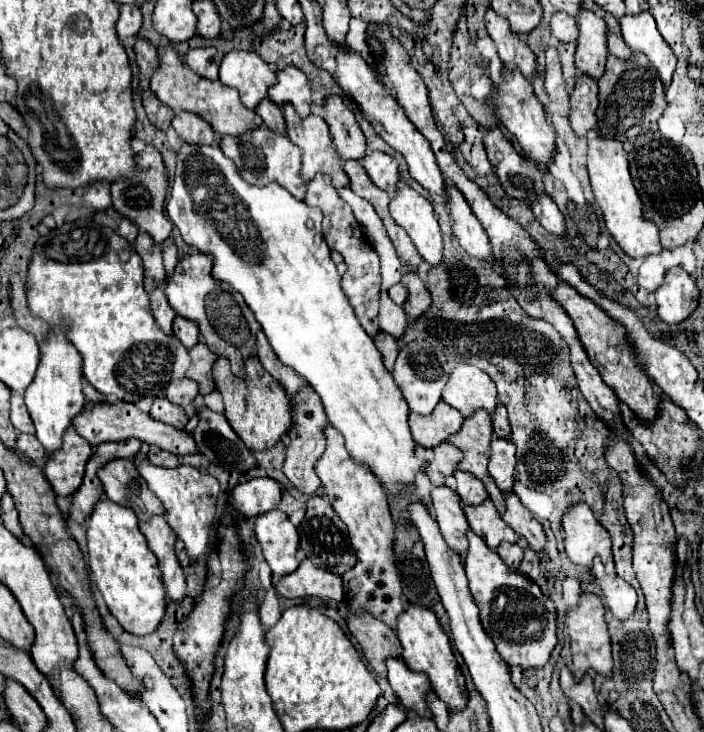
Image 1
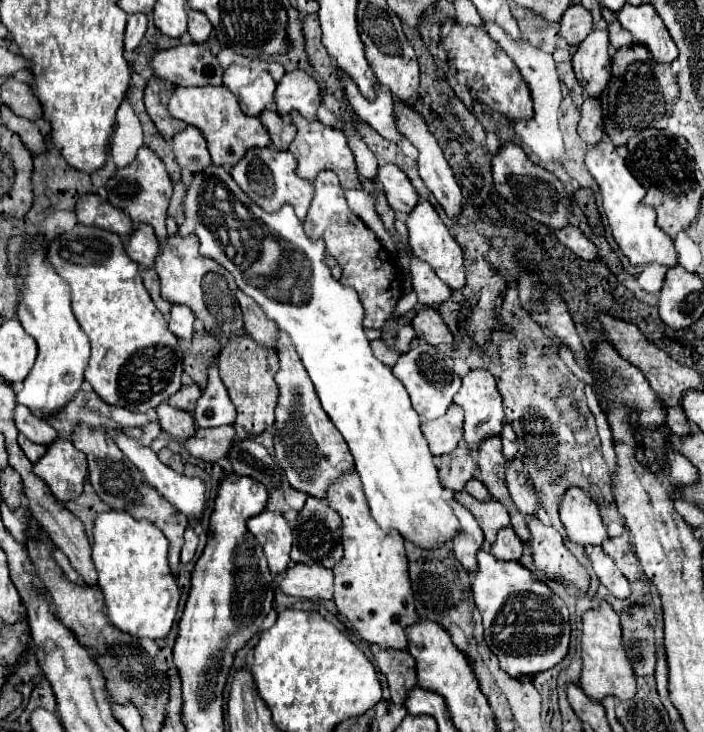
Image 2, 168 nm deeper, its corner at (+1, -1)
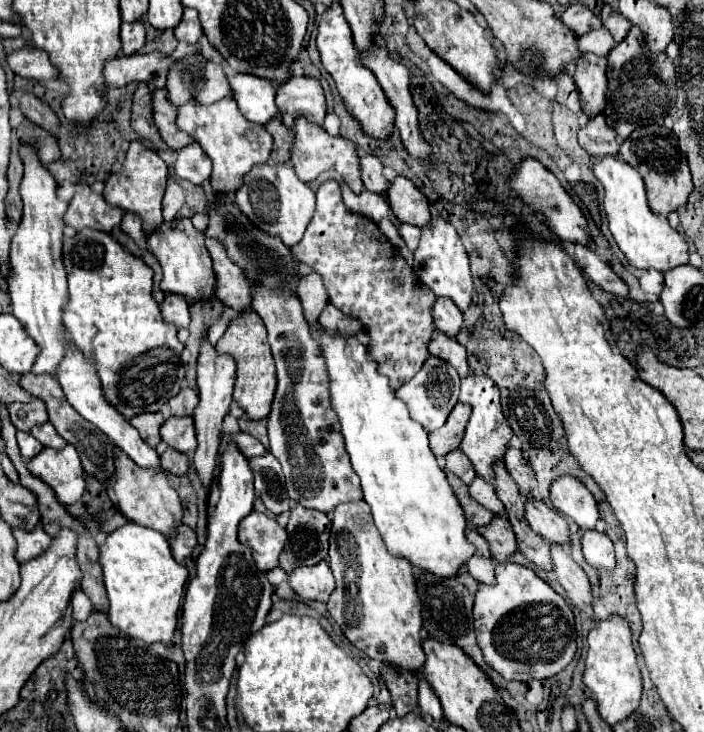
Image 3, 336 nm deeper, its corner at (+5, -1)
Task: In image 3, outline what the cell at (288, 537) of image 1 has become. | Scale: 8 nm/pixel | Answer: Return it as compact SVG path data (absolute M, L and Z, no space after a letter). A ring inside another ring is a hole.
M253 511L239 523L239 541L253 551L259 571L277 567L277 557L287 541L285 529L269 515Z

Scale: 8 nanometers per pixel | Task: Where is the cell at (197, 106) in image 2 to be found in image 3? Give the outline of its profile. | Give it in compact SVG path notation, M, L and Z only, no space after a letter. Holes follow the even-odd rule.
M221 99L215 105L195 105L195 101L179 107L177 125L181 131L189 133L211 157L213 175L211 187L215 193L235 193L243 183L245 173L251 171L253 165L267 163L269 153L273 149L273 139L261 125L253 125L239 113L239 107L233 99Z

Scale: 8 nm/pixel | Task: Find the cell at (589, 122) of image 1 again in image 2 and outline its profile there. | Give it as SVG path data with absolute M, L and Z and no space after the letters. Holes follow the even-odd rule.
M587 97L581 105L581 121L579 121L579 137L595 145L603 139L603 115L601 115L601 105L595 97Z

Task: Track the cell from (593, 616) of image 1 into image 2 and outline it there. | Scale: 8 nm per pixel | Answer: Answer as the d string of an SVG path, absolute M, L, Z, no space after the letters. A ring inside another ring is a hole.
M601 601L597 609L589 609L583 613L583 629L581 629L581 679L579 687L583 693L587 693L591 699L601 701L607 695L615 695L619 699L631 699L637 693L635 675L631 669L631 661L627 659L627 653L621 645L621 623L619 615L611 609L607 601Z

